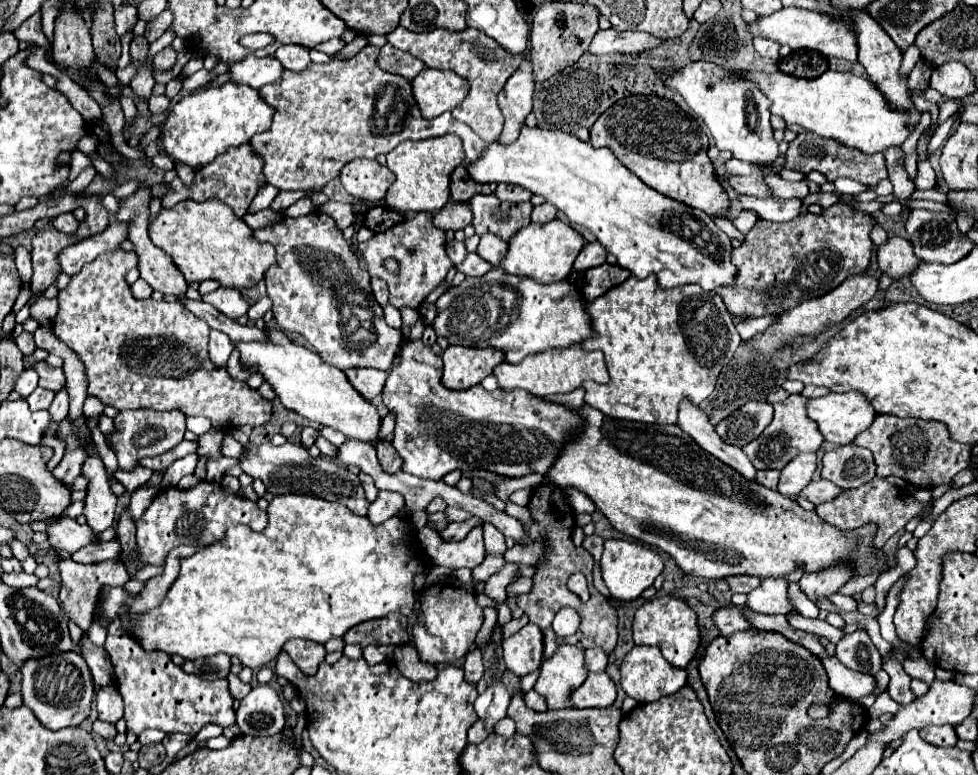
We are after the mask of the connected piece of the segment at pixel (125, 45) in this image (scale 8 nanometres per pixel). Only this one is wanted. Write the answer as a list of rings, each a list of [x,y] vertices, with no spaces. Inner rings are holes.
[[[126,35],[126,37],[122,37],[122,53],[118,60],[118,67],[124,68],[131,63],[130,56],[130,41],[132,41],[132,35]]]

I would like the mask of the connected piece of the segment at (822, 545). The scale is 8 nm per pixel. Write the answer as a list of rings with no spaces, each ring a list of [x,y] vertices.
[[[582,405],[580,413],[586,421],[586,429],[566,445],[564,453],[548,471],[548,477],[558,487],[576,487],[586,493],[620,533],[666,551],[684,573],[724,579],[728,575],[748,575],[750,571],[758,571],[760,575],[756,577],[764,579],[788,577],[796,569],[816,573],[834,567],[836,563],[850,565],[856,575],[880,575],[892,567],[892,561],[886,561],[888,557],[884,551],[874,547],[874,537],[878,533],[876,525],[866,523],[844,535],[818,517],[818,513],[804,511],[794,499],[782,497],[774,489],[740,477],[736,469],[716,461],[710,453],[704,453],[704,449],[700,449],[678,425],[612,419],[588,405]]]

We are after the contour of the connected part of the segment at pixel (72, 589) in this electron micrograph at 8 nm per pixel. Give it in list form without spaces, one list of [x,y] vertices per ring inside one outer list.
[[[64,559],[58,563],[60,573],[62,573],[62,587],[60,587],[60,605],[64,613],[68,615],[70,621],[74,621],[80,629],[88,629],[92,623],[94,607],[96,607],[96,595],[104,583],[128,583],[130,575],[124,569],[124,563],[120,559],[110,559],[102,563],[90,563],[90,565],[80,565],[74,563],[72,559]]]

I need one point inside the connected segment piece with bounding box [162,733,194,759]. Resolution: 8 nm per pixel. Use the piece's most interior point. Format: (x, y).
(173, 744)

